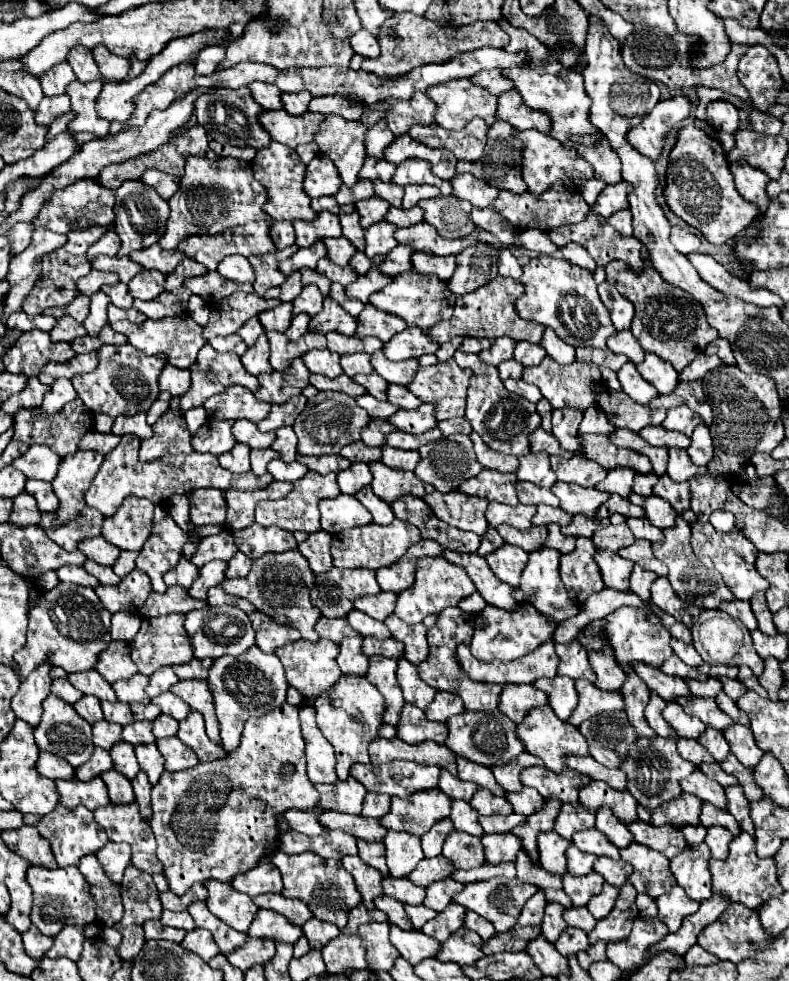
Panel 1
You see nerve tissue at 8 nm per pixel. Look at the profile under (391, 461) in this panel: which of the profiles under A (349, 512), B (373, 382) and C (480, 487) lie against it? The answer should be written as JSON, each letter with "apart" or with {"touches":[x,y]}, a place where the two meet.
{"A":"apart","B":"apart","C":"apart"}

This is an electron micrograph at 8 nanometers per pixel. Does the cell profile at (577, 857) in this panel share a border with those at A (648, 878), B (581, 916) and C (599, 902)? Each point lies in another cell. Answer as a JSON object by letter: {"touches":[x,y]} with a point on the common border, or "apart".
{"A":"apart","B":"apart","C":"apart"}

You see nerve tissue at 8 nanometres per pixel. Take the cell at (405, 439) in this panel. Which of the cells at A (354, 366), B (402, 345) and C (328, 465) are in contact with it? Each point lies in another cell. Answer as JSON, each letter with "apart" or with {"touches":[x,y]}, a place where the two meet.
{"A":"apart","B":"apart","C":"apart"}

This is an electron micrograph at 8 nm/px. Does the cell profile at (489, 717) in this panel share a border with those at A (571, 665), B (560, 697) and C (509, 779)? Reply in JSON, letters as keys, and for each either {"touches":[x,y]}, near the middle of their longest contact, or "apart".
{"A":"apart","B":"apart","C":{"touches":[500,765]}}

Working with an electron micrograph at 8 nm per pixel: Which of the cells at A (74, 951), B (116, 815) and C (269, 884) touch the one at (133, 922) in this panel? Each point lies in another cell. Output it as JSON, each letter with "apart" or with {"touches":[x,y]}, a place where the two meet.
{"A":"apart","B":{"touches":[141,870]},"C":"apart"}

